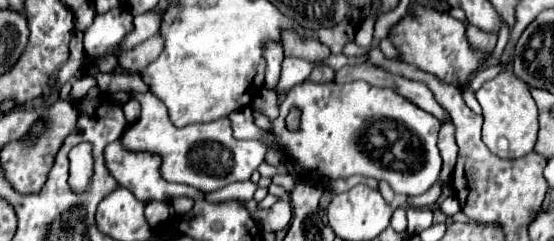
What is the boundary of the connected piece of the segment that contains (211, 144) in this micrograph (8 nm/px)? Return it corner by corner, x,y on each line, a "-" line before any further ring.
131,93
131,99
141,101
141,117
121,137
121,145
127,151
143,151
161,157
159,173
165,181
185,183
199,191
217,191
233,181
251,179
253,171
265,159
265,147
261,141
239,141
233,137
227,117
211,123
197,123
187,127
175,127
169,119
169,111
163,101
153,93

